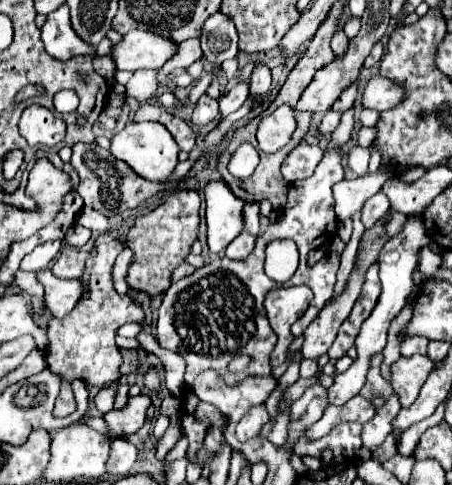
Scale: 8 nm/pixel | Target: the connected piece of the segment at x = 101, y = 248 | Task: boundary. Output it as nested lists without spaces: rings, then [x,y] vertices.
[[[100,234],[96,238],[94,248],[90,250],[90,258],[86,260],[86,270],[82,276],[86,294],[68,316],[48,322],[50,346],[46,352],[46,364],[50,366],[50,370],[64,374],[66,378],[52,412],[56,418],[68,416],[76,410],[70,378],[82,378],[86,384],[98,388],[108,386],[120,378],[118,368],[122,364],[122,358],[120,358],[120,350],[116,348],[116,330],[126,322],[140,322],[144,318],[142,308],[136,302],[132,302],[128,296],[120,296],[112,286],[110,270],[120,252],[122,252],[122,244],[120,240],[116,240],[116,236]]]

